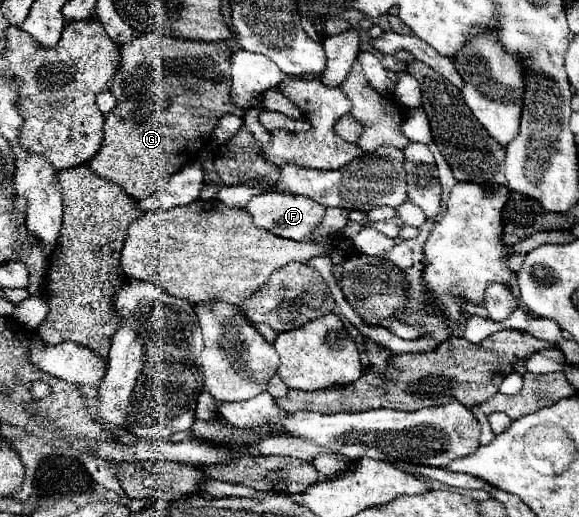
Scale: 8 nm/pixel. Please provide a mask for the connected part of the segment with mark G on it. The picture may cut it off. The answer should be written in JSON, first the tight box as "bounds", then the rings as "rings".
{"bounds":[89,34,245,200],"rings":[[[139,34],[133,42],[129,44],[123,44],[123,50],[119,52],[121,54],[121,60],[119,60],[119,70],[115,72],[115,76],[111,78],[111,86],[109,90],[113,92],[113,96],[121,96],[117,98],[117,104],[115,108],[105,114],[105,138],[103,138],[103,144],[99,148],[99,152],[95,154],[95,160],[89,162],[91,170],[115,184],[119,184],[131,198],[135,200],[143,200],[147,198],[149,194],[155,192],[155,188],[159,188],[159,184],[165,184],[169,180],[171,174],[175,174],[183,164],[187,162],[193,162],[199,158],[199,152],[201,152],[201,146],[207,146],[209,144],[209,138],[211,138],[211,132],[215,128],[215,124],[219,122],[221,116],[225,114],[237,114],[243,118],[245,110],[241,108],[235,108],[235,104],[231,104],[231,96],[229,96],[229,90],[231,90],[231,54],[233,50],[229,48],[229,44],[223,40],[223,42],[203,42],[203,40],[179,40],[179,38],[171,38],[171,36],[161,36],[161,34]]]}

